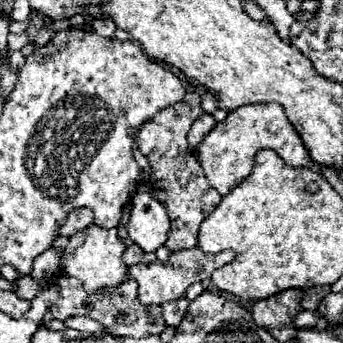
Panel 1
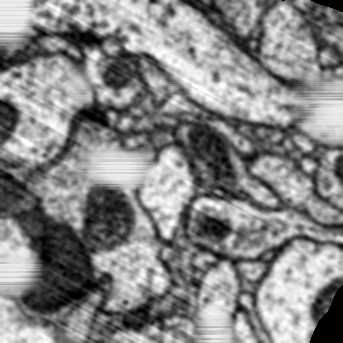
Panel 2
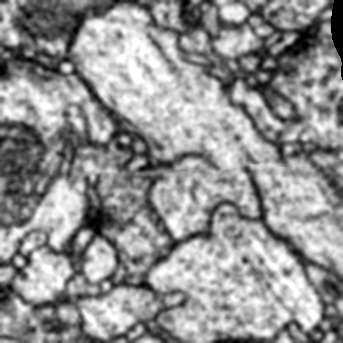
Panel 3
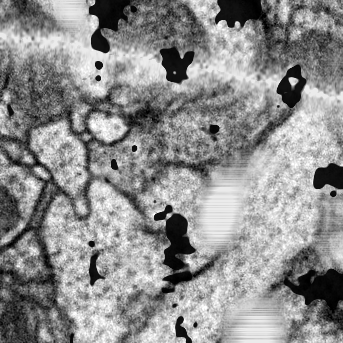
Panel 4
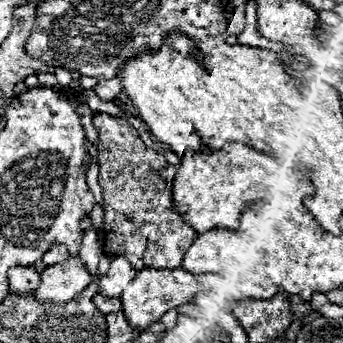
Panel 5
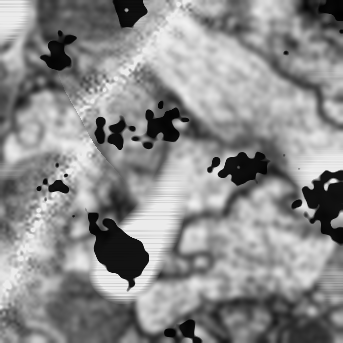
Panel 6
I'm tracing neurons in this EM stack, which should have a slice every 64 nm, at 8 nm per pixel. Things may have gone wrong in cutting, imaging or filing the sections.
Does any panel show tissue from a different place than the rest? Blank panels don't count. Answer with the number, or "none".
2

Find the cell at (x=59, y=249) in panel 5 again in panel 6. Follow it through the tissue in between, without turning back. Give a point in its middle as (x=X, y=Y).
(x=81, y=226)

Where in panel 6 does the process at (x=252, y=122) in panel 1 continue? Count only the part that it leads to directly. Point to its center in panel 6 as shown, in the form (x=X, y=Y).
(x=198, y=177)

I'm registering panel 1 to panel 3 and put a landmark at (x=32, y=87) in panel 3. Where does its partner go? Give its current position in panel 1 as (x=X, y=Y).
(x=89, y=58)

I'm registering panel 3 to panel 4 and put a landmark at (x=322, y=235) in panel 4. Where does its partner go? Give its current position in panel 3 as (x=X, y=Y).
(x=210, y=67)

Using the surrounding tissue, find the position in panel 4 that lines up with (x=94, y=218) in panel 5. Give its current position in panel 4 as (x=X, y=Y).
(x=163, y=95)

